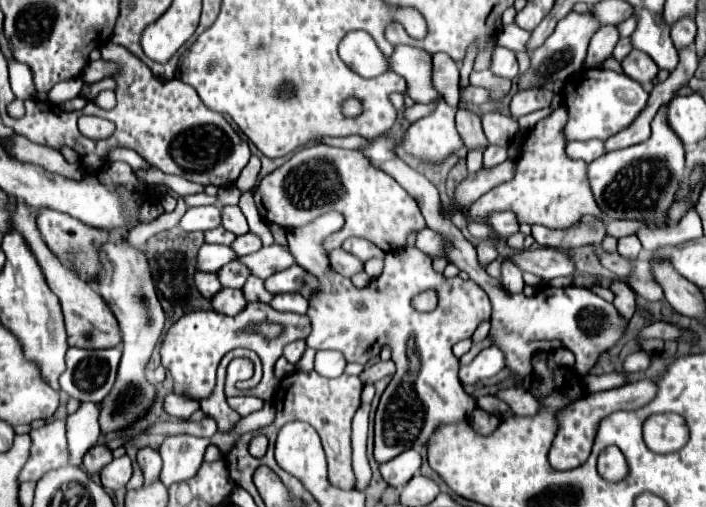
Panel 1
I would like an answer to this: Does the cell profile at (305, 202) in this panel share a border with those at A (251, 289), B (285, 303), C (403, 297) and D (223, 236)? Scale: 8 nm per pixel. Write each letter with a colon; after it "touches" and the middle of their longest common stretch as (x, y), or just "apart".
A: apart
B: apart
C: touches (315, 219)
D: apart

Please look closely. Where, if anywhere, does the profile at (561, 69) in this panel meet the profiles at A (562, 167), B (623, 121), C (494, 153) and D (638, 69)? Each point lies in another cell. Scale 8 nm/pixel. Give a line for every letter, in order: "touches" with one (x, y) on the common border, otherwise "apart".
A: apart
B: touches (574, 74)
C: apart
D: apart

